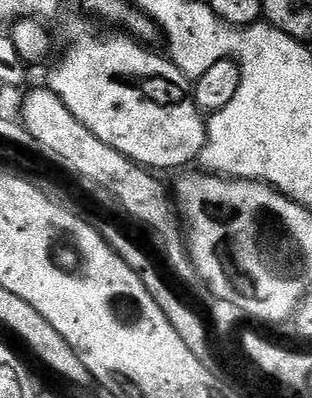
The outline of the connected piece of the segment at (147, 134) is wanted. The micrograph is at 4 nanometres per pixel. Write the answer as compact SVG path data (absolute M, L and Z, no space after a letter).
M72 24L68 28L68 49L64 52L64 60L60 60L52 68L46 80L47 87L51 88L54 94L58 94L58 98L62 98L62 102L66 102L66 110L70 110L70 114L74 114L74 118L78 118L78 122L82 122L82 126L86 126L86 130L90 130L90 134L102 138L102 142L106 142L106 146L114 146L114 150L118 150L122 154L126 154L135 164L143 164L149 170L160 170L156 168L184 168L187 169L188 163L199 161L200 152L204 149L204 145L208 143L208 124L206 123L205 113L200 111L196 105L193 85L190 83L189 77L182 74L182 70L178 70L178 66L173 64L167 55L159 56L156 52L151 52L151 47L145 46L139 39L133 38L131 35L124 36L99 36L98 33L92 32L92 28L88 24Z

